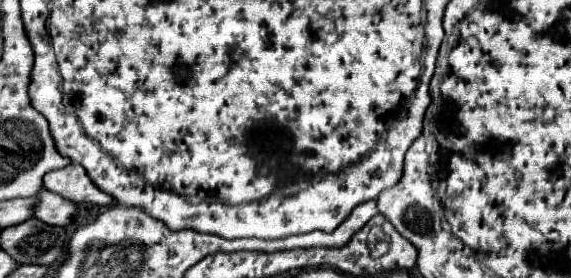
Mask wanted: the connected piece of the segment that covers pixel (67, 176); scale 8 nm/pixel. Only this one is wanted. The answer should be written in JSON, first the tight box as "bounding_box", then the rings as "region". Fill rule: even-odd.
{"bounding_box":[43,163,115,207],"region":[[[71,163],[71,165],[63,167],[63,169],[49,171],[43,177],[43,187],[53,191],[53,193],[59,193],[65,199],[75,201],[75,203],[85,201],[85,203],[103,205],[103,207],[109,207],[109,205],[115,203],[115,199],[111,195],[105,195],[105,191],[101,191],[89,179],[87,171],[77,163]]]}

